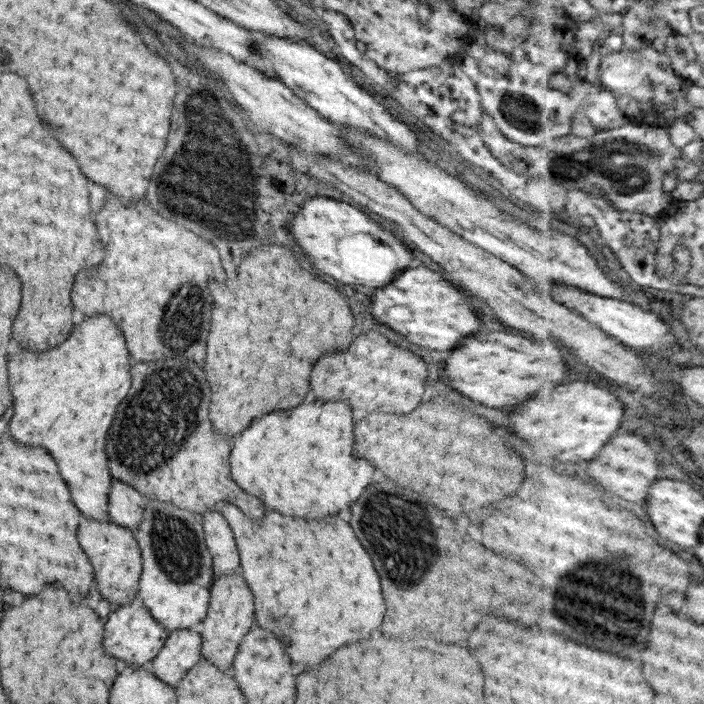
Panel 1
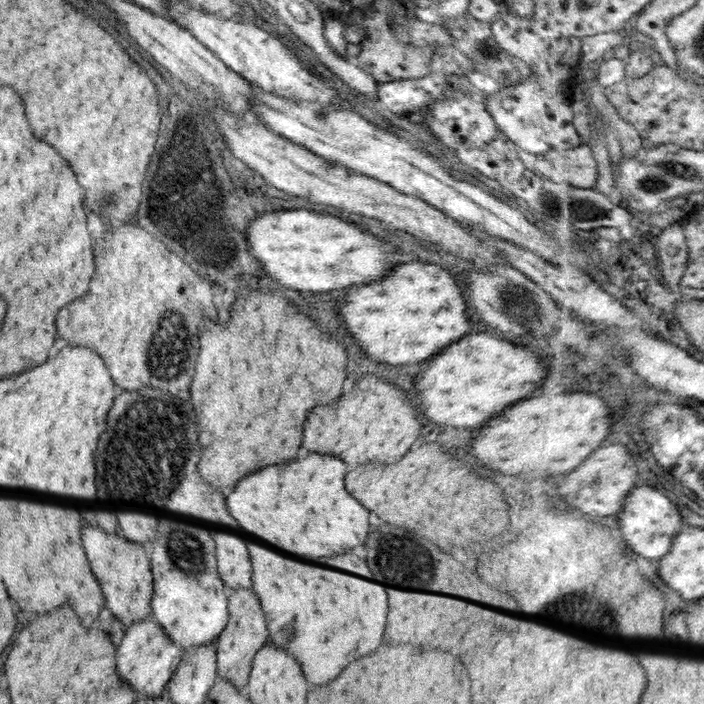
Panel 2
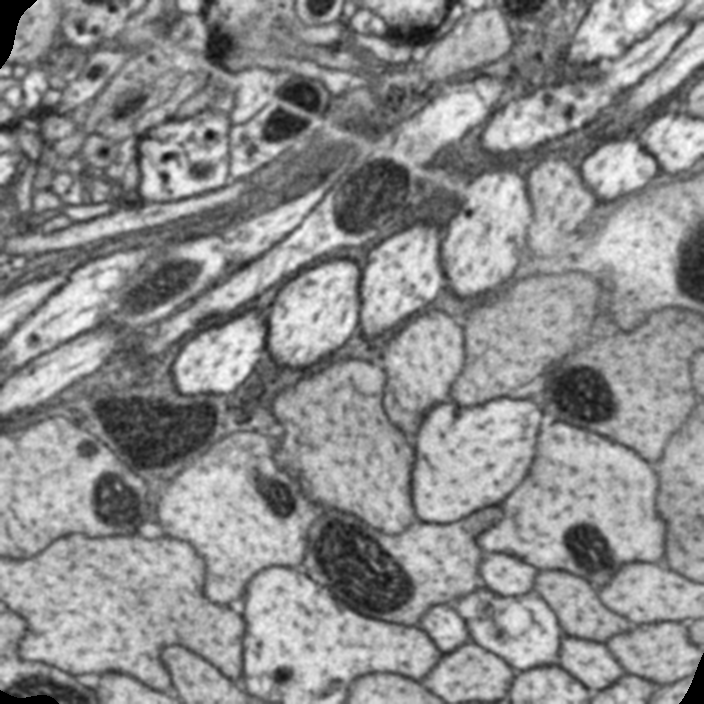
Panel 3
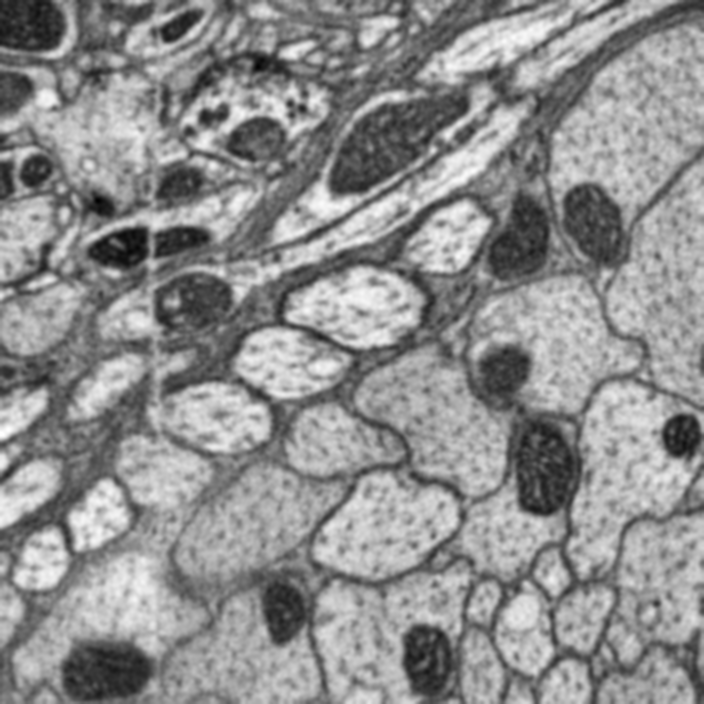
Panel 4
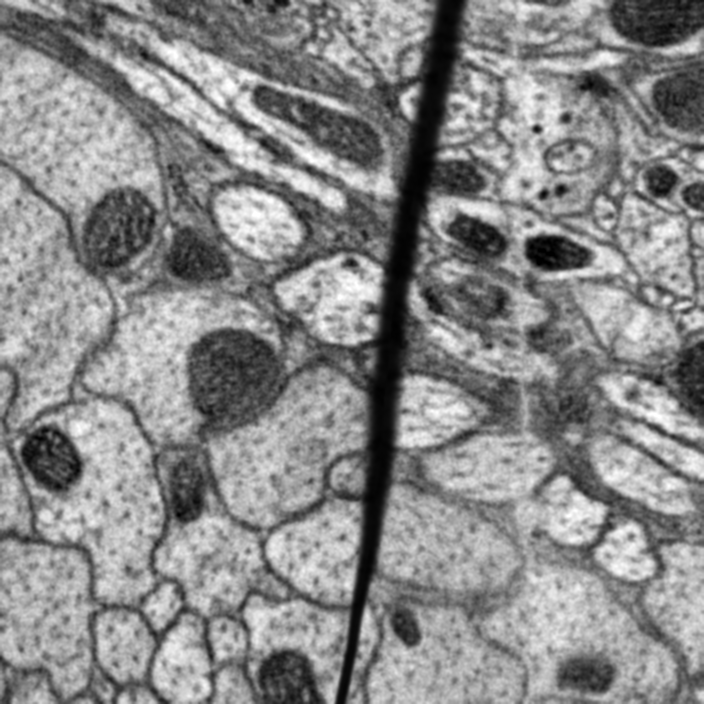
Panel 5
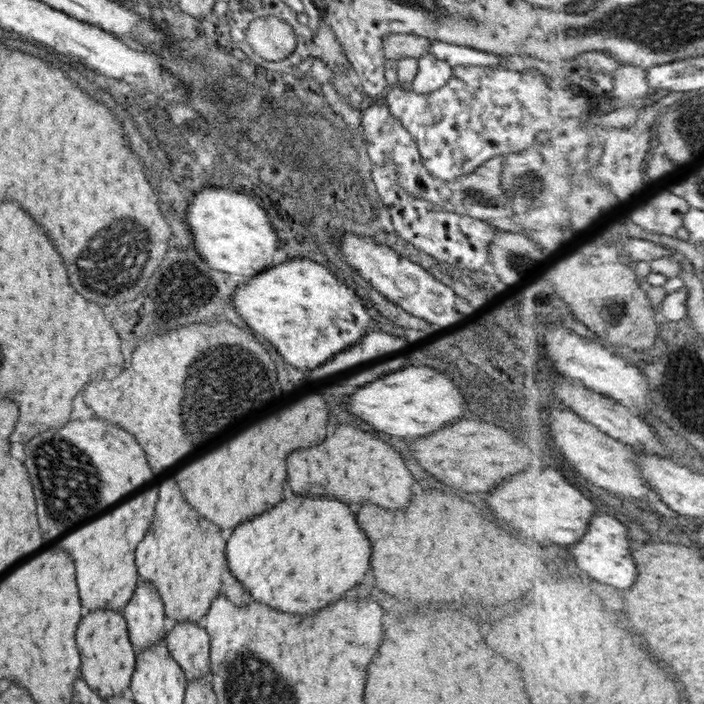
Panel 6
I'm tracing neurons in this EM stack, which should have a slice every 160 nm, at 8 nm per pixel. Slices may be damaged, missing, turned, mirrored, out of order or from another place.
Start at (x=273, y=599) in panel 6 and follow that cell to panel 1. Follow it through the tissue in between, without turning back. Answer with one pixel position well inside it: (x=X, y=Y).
(x=299, y=463)

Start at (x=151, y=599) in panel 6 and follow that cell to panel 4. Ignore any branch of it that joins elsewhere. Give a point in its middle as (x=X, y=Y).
(x=549, y=570)

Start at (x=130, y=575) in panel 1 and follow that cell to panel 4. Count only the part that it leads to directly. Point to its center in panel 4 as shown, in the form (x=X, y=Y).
(x=580, y=619)

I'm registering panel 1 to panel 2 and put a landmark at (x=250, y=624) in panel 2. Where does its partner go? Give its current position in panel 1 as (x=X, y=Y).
(x=234, y=631)

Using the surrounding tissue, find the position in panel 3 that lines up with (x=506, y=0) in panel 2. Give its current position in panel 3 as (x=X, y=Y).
(x=88, y=64)

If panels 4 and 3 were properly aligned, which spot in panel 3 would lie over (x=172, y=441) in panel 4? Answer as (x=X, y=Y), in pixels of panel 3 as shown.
(x=514, y=230)

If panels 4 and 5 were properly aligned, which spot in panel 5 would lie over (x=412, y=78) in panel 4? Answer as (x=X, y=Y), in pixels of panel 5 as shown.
(x=315, y=81)

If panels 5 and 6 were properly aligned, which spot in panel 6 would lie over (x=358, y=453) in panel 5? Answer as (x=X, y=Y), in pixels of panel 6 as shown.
(x=309, y=429)

